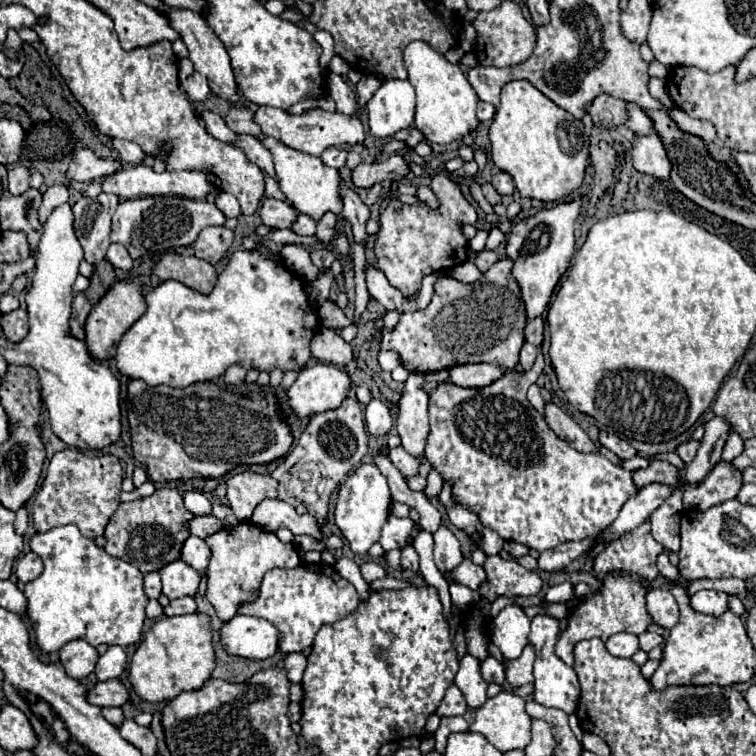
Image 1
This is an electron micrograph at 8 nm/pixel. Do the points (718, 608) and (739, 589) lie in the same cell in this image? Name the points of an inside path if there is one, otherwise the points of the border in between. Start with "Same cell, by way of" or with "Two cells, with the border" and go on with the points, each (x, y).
Two cells, with the border (688, 595), (694, 594), (695, 592), (704, 589), (718, 590), (721, 592), (726, 592), (729, 595)

